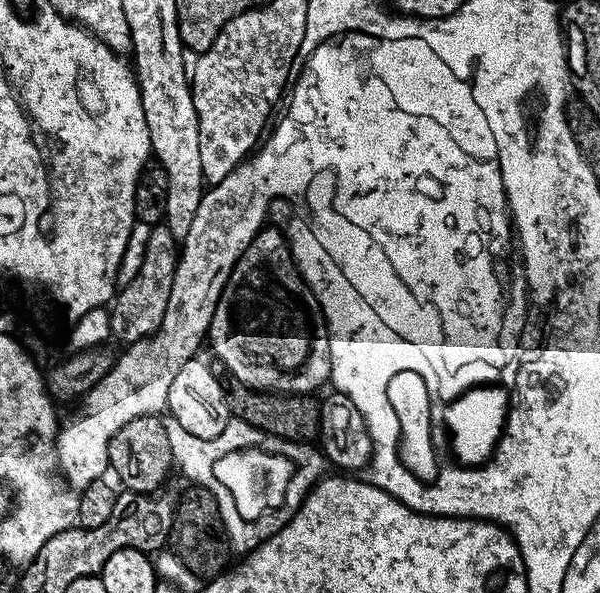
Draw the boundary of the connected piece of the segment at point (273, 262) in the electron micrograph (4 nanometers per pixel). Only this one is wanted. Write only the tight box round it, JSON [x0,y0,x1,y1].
[208,226,331,395]

